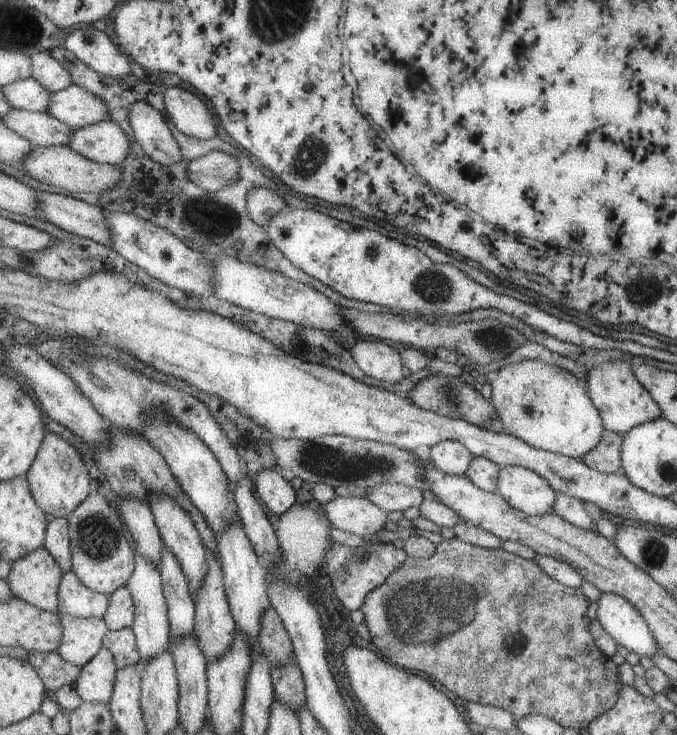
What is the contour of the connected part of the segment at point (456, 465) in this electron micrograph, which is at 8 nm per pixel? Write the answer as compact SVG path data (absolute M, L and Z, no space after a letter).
M444 441L431 448L431 462L452 476L462 476L470 466L472 454L460 441Z

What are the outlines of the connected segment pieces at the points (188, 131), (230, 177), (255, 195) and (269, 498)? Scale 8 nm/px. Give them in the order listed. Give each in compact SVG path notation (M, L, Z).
M181 86L167 88L164 94L166 114L185 135L197 139L213 139L219 128L205 100Z
M212 151L188 163L189 179L211 193L234 185L241 177L241 162L222 151Z
M256 187L248 193L248 212L251 219L261 227L267 227L269 222L287 206L285 198L273 190Z
M264 469L254 480L260 499L272 512L284 514L298 502L296 487L279 470Z

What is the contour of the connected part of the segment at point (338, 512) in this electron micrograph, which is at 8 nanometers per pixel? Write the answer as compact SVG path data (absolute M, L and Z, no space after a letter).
M368 497L335 498L324 506L334 528L371 538L385 529L389 514Z

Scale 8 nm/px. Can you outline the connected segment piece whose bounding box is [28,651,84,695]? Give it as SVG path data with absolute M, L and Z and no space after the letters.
M59 651L53 653L30 653L28 661L36 668L52 695L63 686L75 686L84 668L68 662Z

